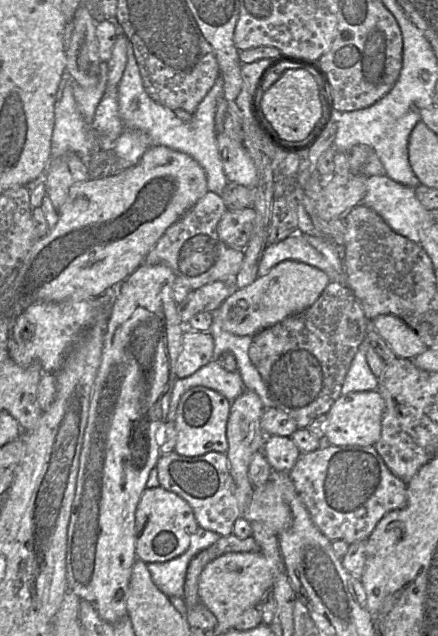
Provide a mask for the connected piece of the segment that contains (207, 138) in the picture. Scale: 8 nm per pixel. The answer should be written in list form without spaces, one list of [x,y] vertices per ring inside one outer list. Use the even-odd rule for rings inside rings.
[[[128,42],[127,63],[123,76],[117,85],[118,109],[125,129],[134,129],[148,135],[154,145],[163,145],[188,154],[195,159],[206,173],[208,190],[221,195],[229,183],[223,168],[222,158],[216,140],[215,113],[224,97],[223,80],[218,77],[215,84],[198,105],[192,119],[184,122],[173,110],[154,101],[146,92],[133,46]]]

